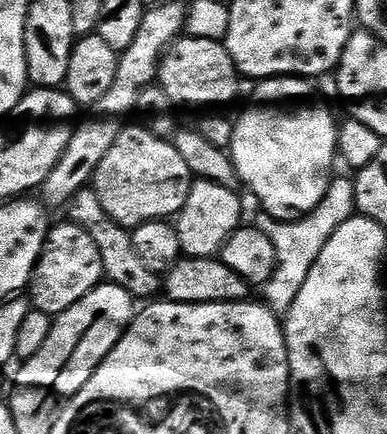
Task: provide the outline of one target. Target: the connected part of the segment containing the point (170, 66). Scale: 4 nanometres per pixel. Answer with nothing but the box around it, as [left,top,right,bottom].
[157,35,238,106]

